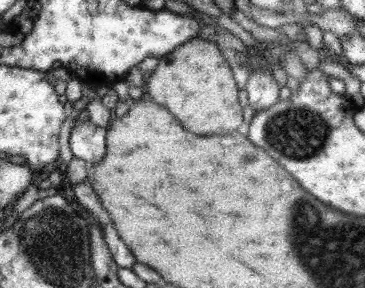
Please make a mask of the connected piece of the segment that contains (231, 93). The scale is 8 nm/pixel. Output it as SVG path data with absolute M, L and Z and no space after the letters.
M197 36L175 48L169 55L162 56L155 70L146 76L143 91L155 103L171 108L171 112L175 112L175 116L179 116L179 120L183 120L191 132L199 132L199 136L221 134L225 130L233 132L243 124L243 114L237 100L239 88L233 80L227 59L214 40Z

